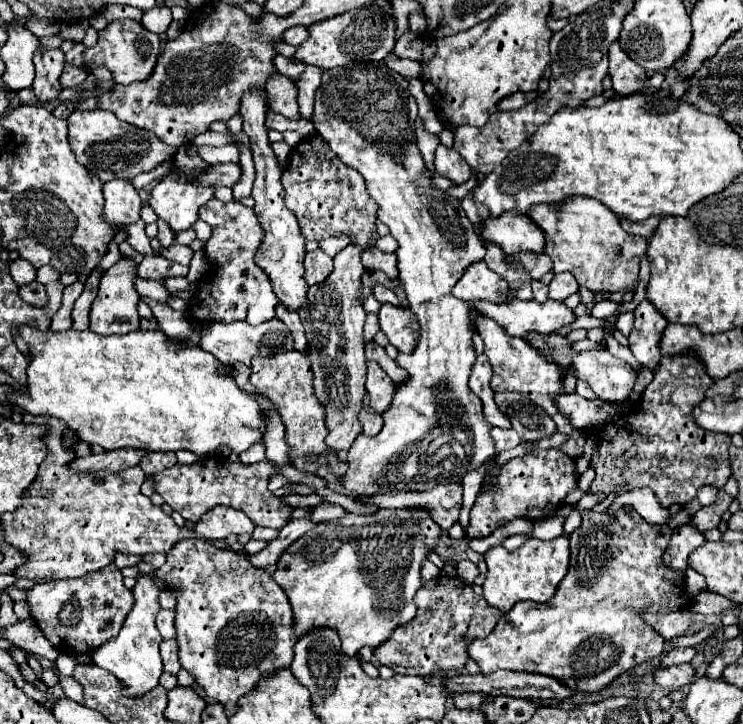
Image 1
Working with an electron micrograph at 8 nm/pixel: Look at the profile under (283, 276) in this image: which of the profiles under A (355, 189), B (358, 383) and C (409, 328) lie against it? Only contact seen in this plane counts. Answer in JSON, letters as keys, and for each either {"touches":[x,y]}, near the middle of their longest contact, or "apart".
{"A":{"touches":[288,207]},"B":{"touches":[304,299]},"C":"apart"}

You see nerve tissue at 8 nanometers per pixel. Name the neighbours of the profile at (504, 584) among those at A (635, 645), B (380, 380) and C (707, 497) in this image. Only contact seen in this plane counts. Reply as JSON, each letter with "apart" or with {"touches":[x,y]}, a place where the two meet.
{"A":{"touches":[556,586]},"B":"apart","C":"apart"}

